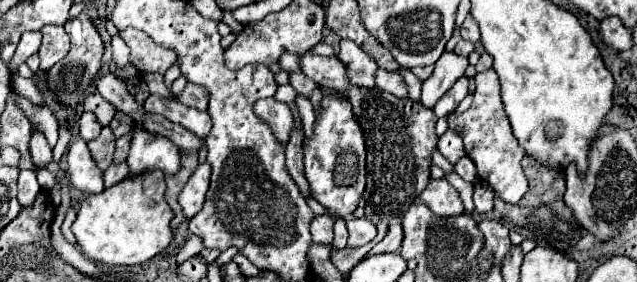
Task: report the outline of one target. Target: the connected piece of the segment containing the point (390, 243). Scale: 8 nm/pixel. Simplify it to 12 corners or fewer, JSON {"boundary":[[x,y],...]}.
{"boundary":[[392,217],[386,237],[370,253],[390,253],[400,249],[400,217]]}

